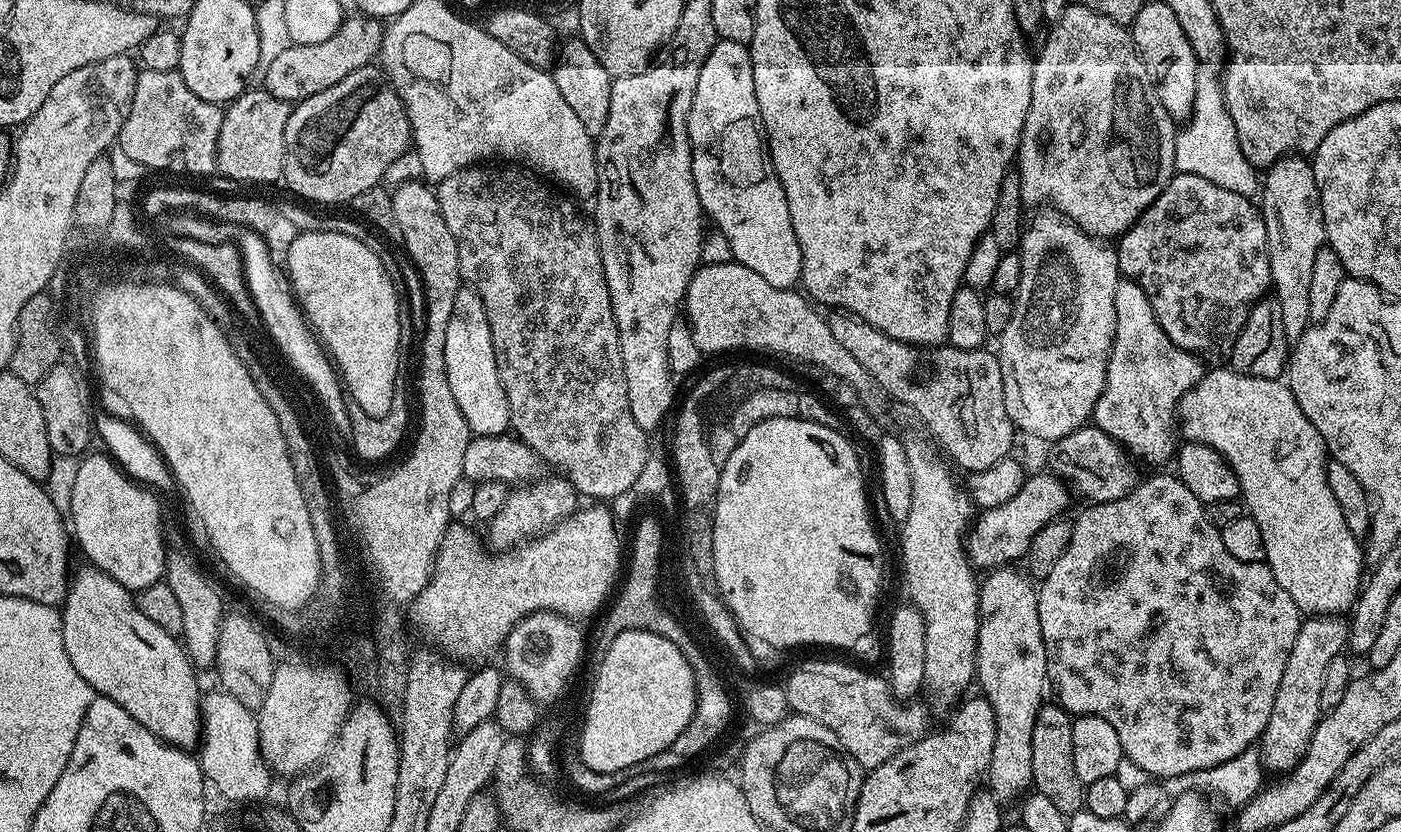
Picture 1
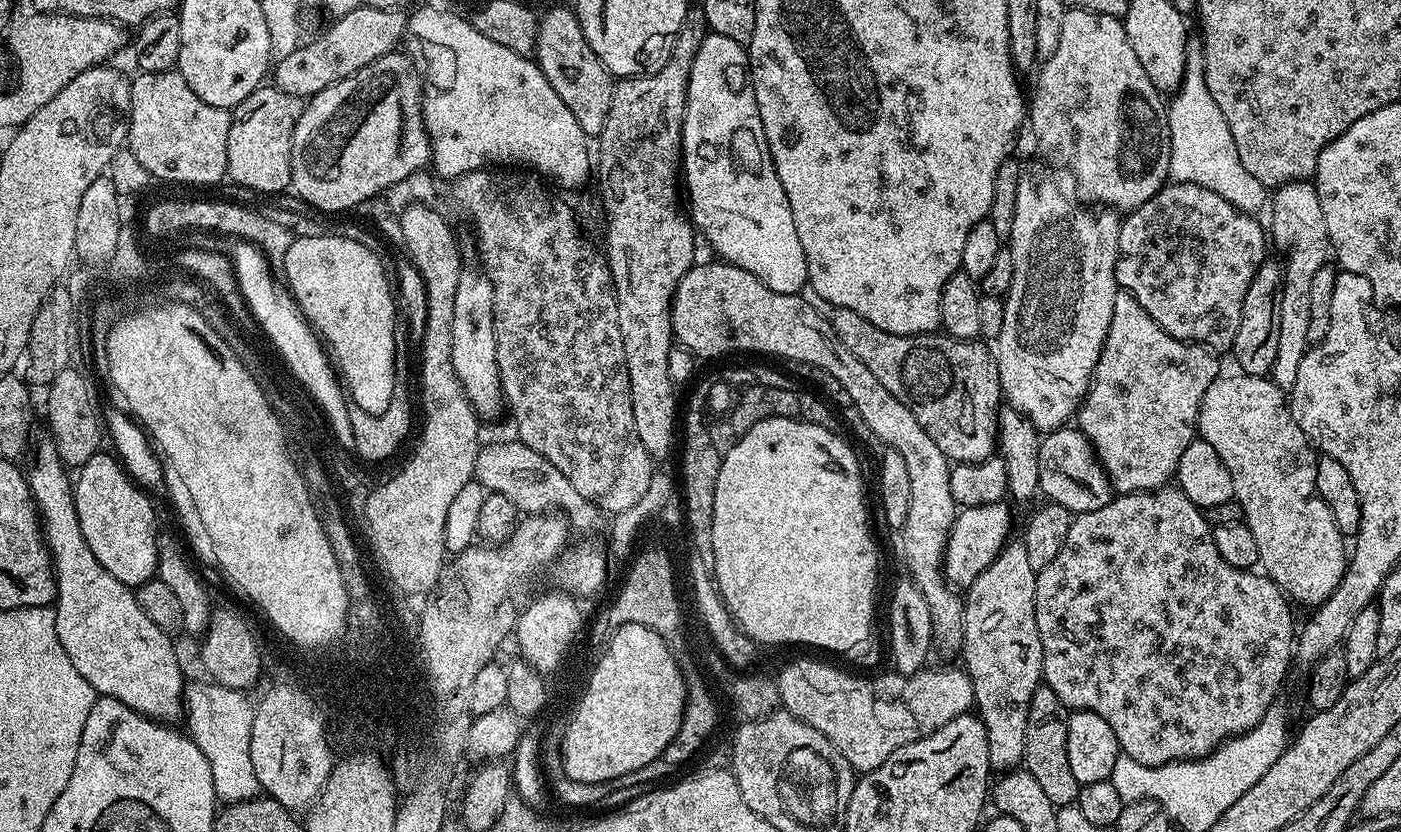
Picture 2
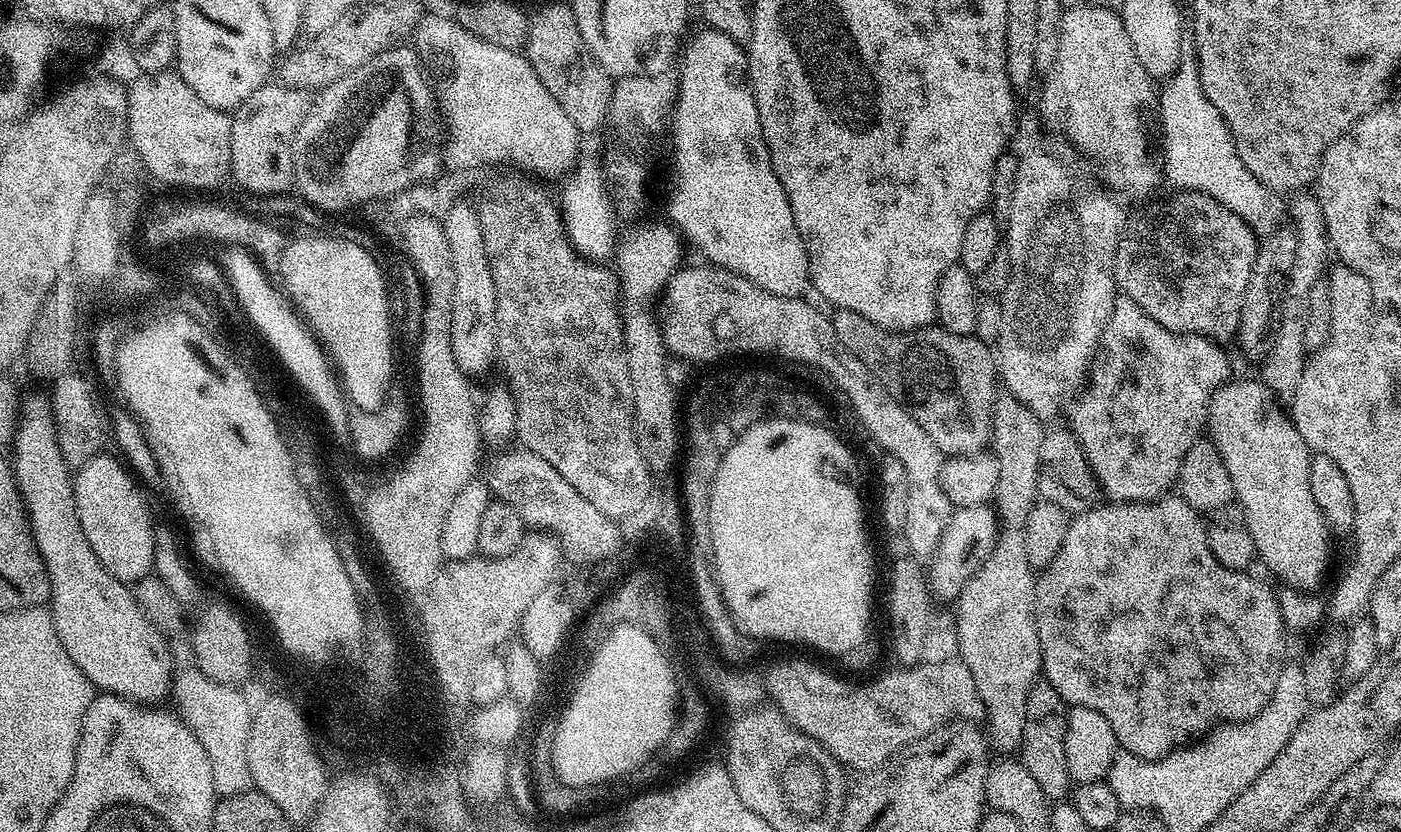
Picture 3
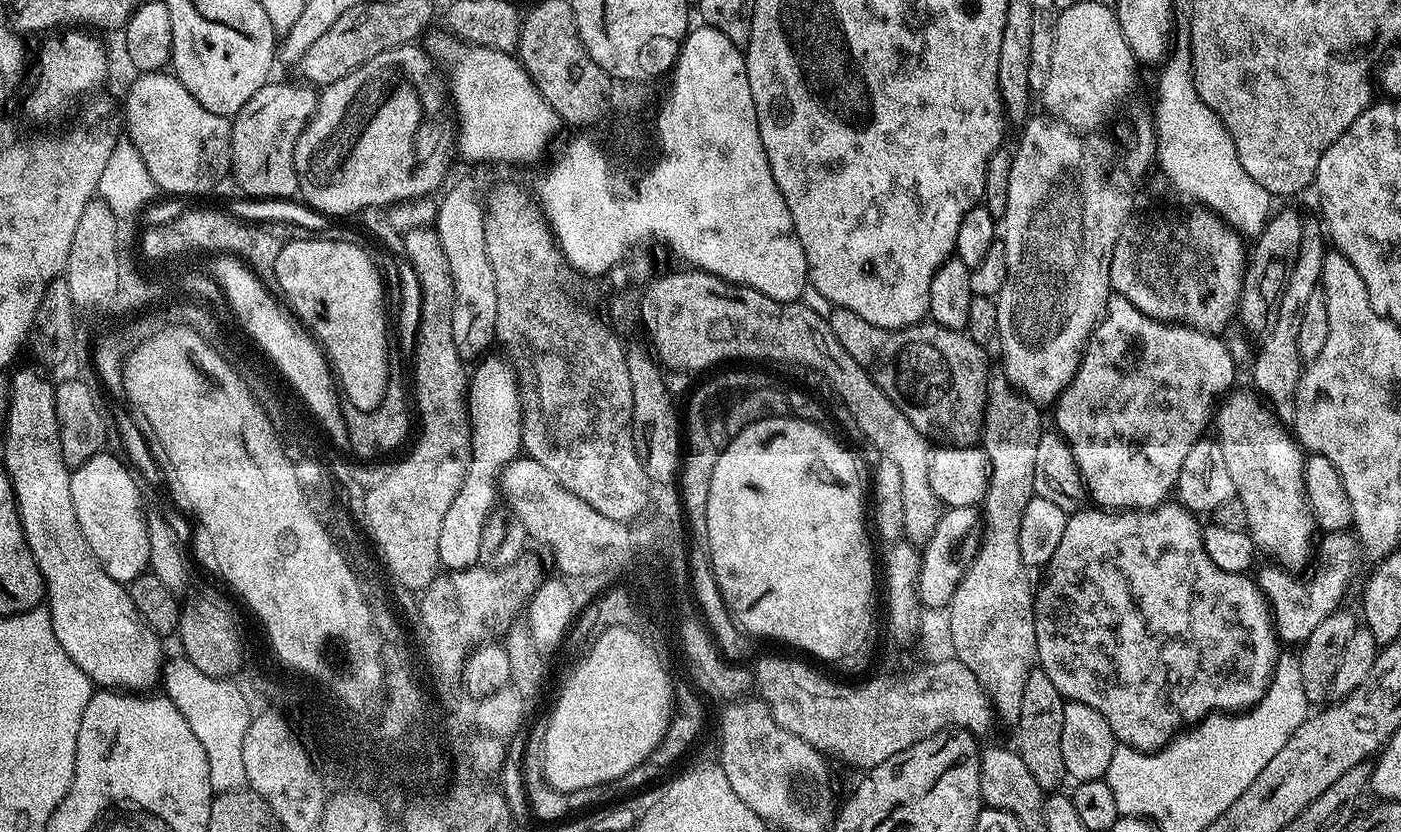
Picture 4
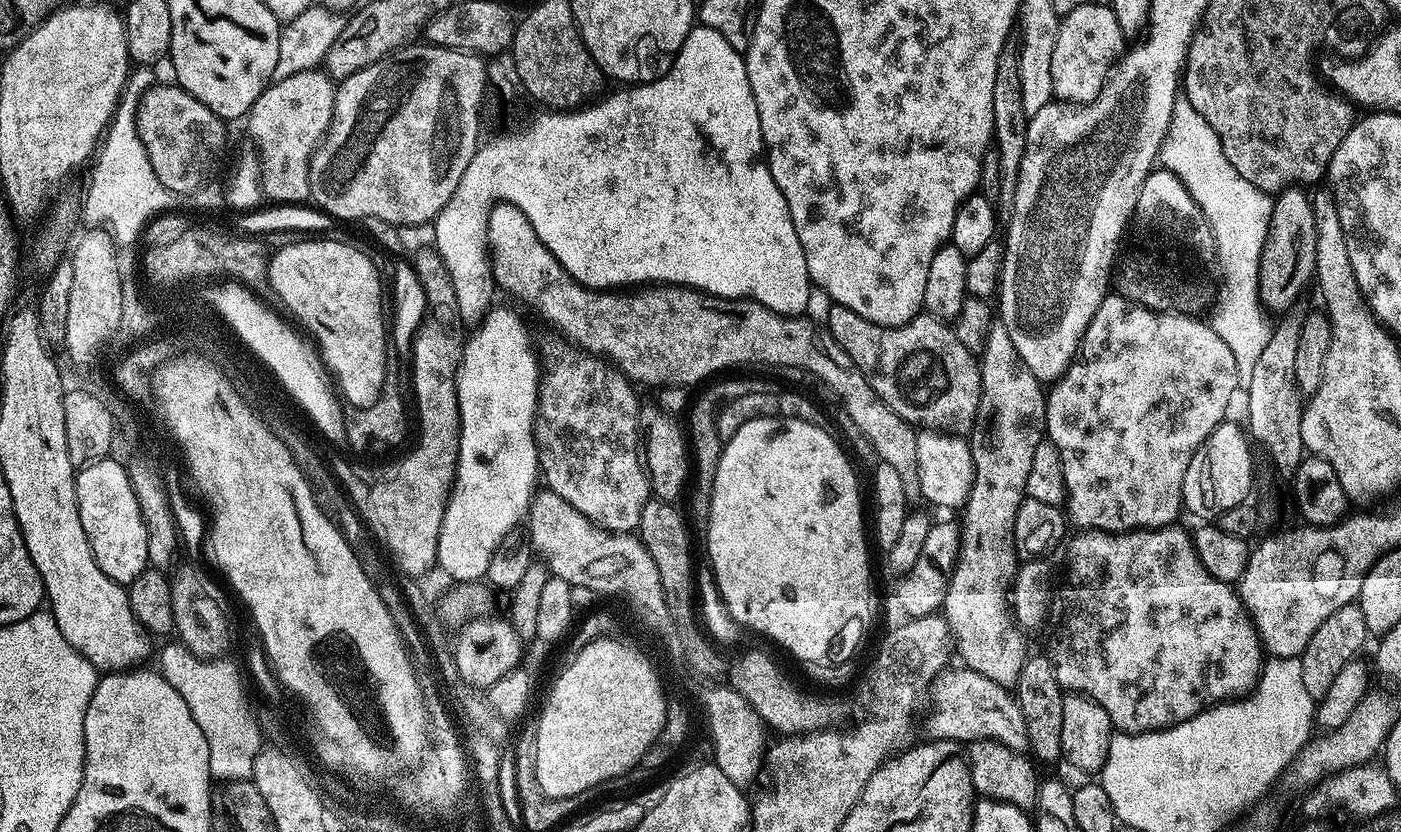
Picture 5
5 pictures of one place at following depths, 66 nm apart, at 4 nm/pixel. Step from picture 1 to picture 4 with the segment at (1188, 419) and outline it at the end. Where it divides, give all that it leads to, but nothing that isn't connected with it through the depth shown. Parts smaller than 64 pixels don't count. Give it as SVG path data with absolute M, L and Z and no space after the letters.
M1240 392L1237 396L1229 395L1219 405L1218 415L1214 420L1215 427L1220 427L1218 443L1222 456L1226 458L1226 468L1234 478L1235 499L1240 500L1242 506L1246 506L1247 531L1261 553L1269 552L1282 566L1304 564L1307 560L1309 563L1310 553L1314 548L1314 521L1312 511L1308 508L1308 499L1304 496L1305 453L1291 433L1282 428L1284 426L1274 417L1272 410L1249 392Z

